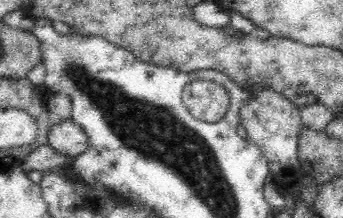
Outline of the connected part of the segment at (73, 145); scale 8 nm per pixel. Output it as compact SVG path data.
M71 119L56 122L49 131L48 140L56 152L74 158L88 148L84 130Z

